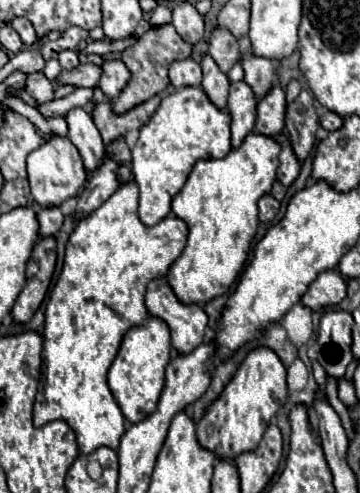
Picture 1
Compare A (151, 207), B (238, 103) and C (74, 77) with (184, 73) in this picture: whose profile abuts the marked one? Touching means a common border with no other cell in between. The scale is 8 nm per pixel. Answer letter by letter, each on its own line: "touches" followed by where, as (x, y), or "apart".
A: touches (186, 86)
B: apart
C: apart

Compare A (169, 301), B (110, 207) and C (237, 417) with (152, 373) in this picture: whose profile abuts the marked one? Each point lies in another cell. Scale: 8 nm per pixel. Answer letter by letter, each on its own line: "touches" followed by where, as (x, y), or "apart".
A: touches (168, 329)
B: touches (110, 366)
C: apart

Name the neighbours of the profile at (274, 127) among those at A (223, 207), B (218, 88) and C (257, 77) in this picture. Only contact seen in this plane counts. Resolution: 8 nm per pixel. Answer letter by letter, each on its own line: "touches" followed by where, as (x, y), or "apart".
A: touches (265, 135)
B: apart
C: touches (268, 91)

